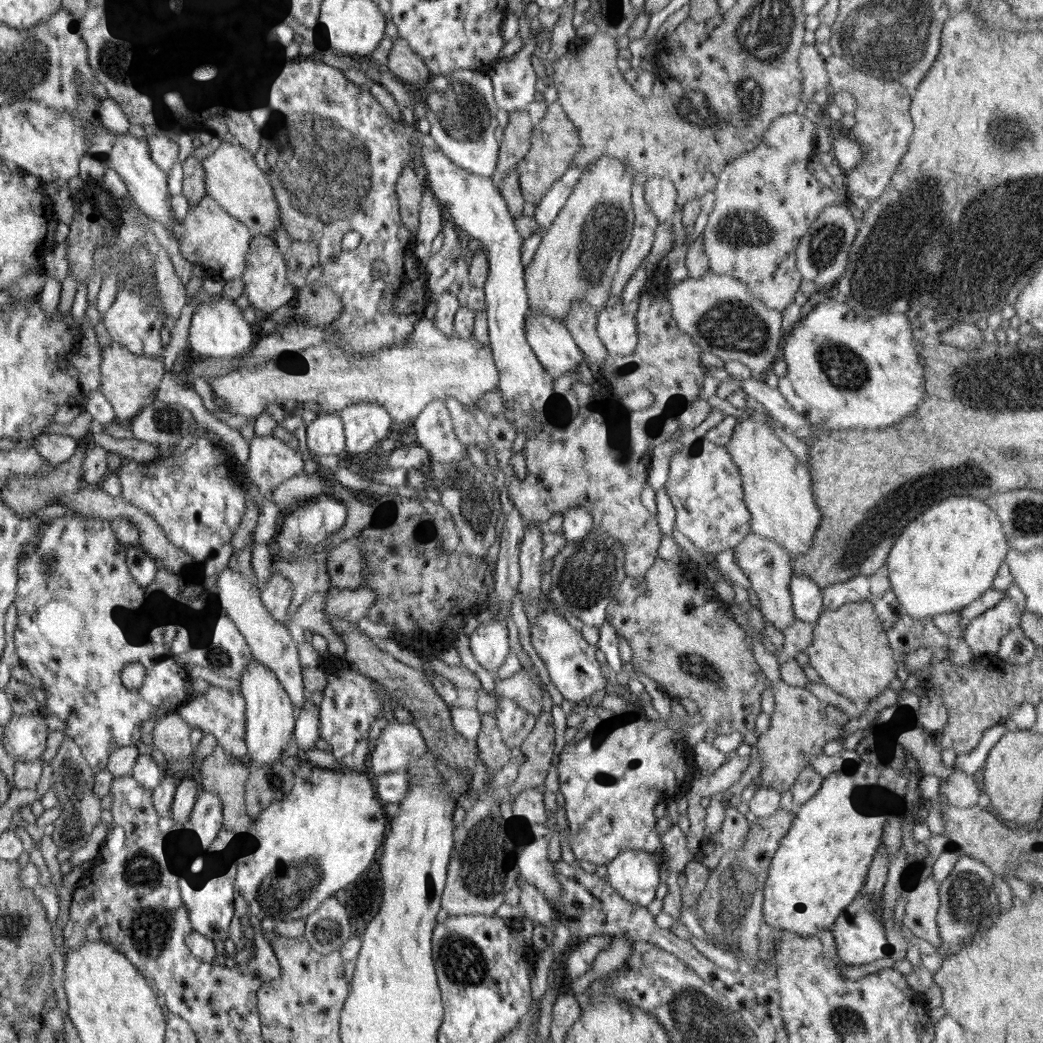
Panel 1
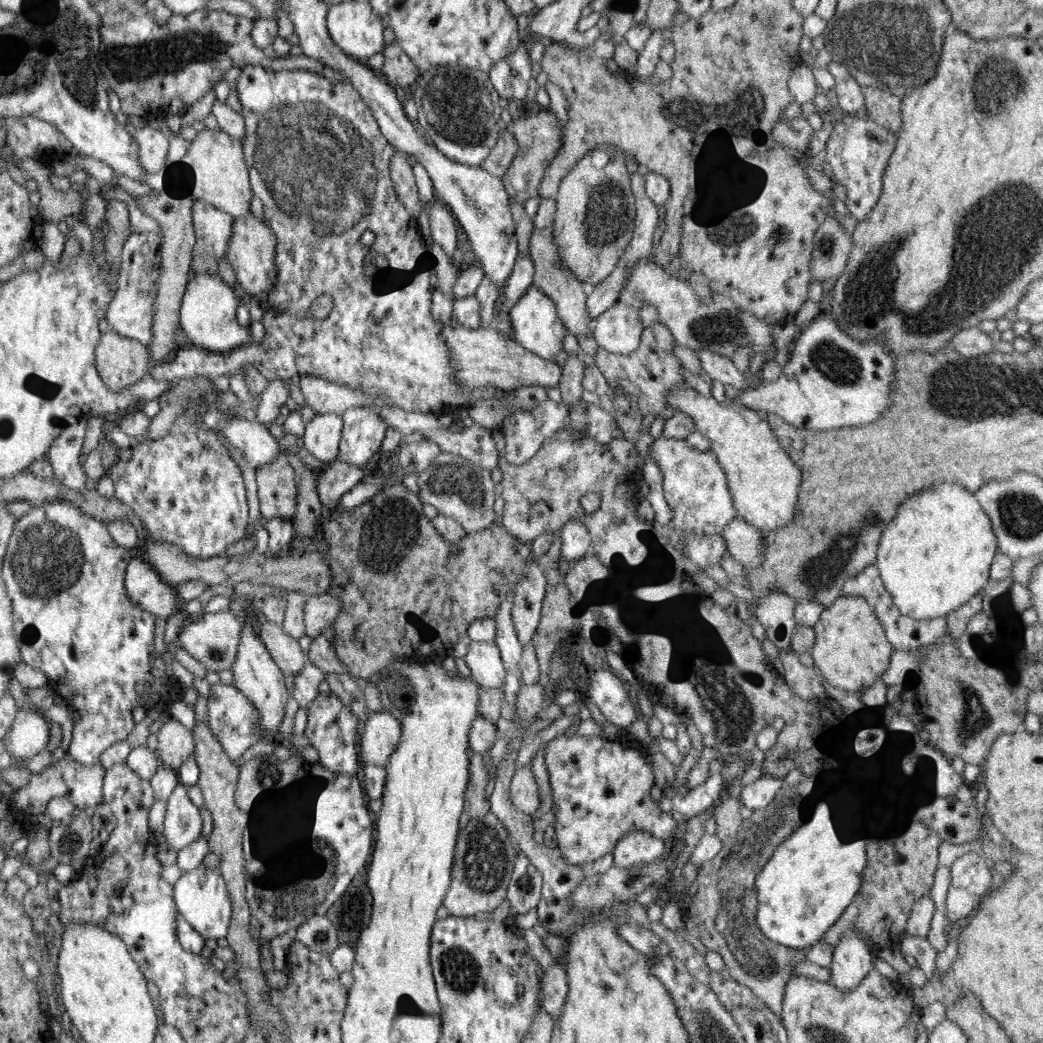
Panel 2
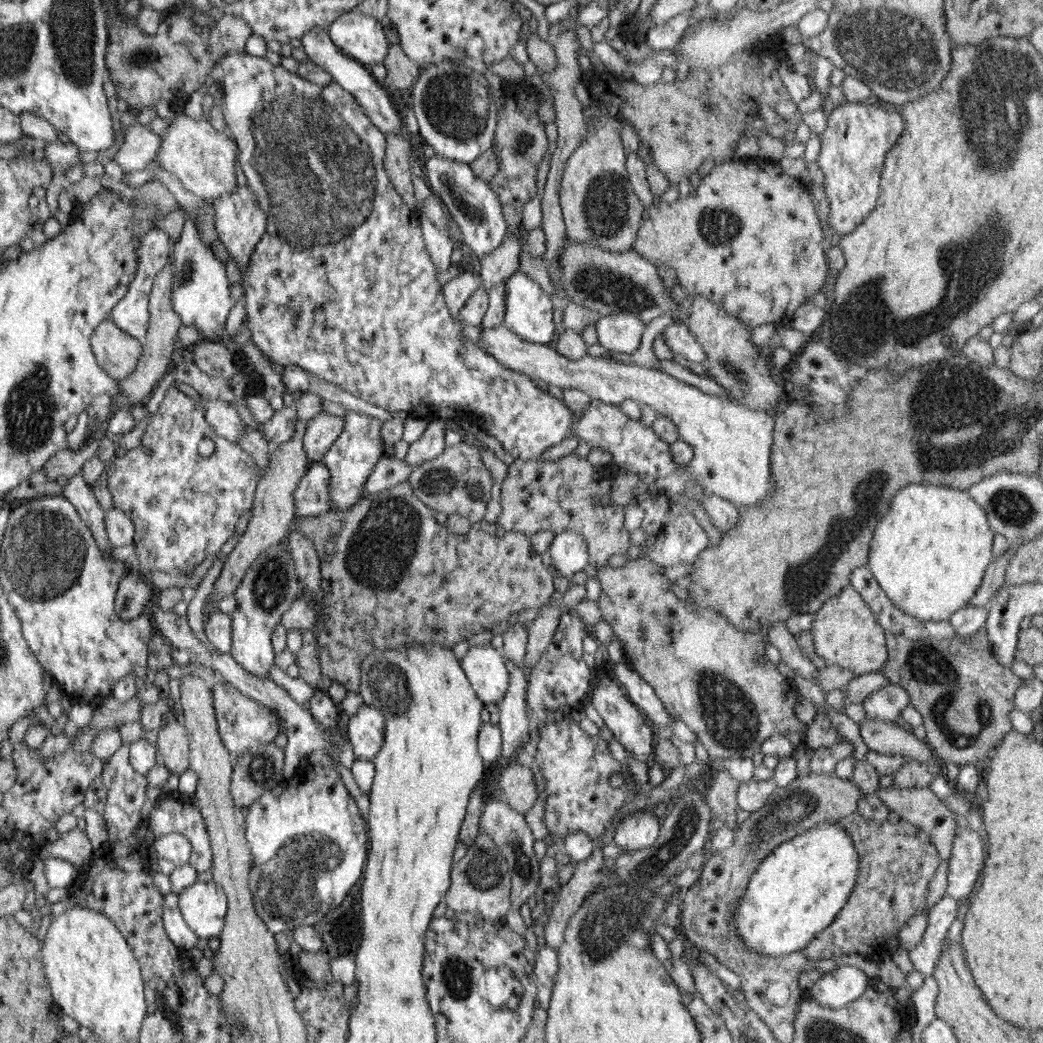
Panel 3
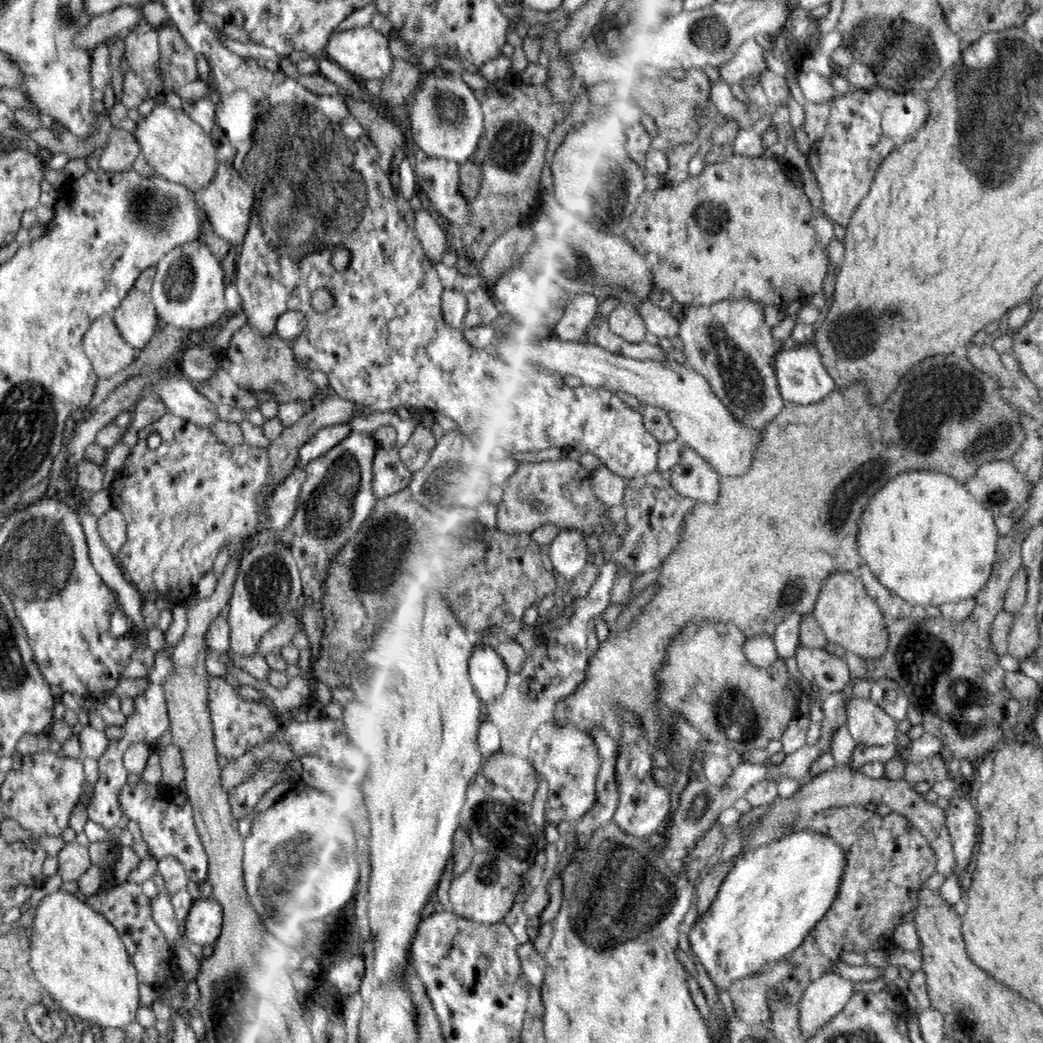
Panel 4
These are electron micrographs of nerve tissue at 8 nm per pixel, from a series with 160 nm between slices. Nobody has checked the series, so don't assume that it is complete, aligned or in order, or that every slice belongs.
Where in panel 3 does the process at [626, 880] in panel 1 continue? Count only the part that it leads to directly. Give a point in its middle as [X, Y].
[640, 831]

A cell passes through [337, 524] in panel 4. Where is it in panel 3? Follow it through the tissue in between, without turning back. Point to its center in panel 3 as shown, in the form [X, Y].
[351, 458]

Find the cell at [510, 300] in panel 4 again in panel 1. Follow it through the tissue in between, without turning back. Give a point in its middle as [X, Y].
[550, 340]

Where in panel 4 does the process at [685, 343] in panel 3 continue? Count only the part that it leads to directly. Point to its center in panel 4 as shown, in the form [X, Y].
[658, 321]

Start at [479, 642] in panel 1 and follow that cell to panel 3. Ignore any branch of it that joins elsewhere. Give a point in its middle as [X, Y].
[485, 665]

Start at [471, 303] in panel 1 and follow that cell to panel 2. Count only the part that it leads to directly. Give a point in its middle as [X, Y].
[443, 226]

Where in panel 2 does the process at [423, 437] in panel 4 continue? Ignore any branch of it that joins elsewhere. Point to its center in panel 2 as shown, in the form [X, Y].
[416, 458]

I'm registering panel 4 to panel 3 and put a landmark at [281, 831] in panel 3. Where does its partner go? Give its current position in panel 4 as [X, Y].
[279, 838]

